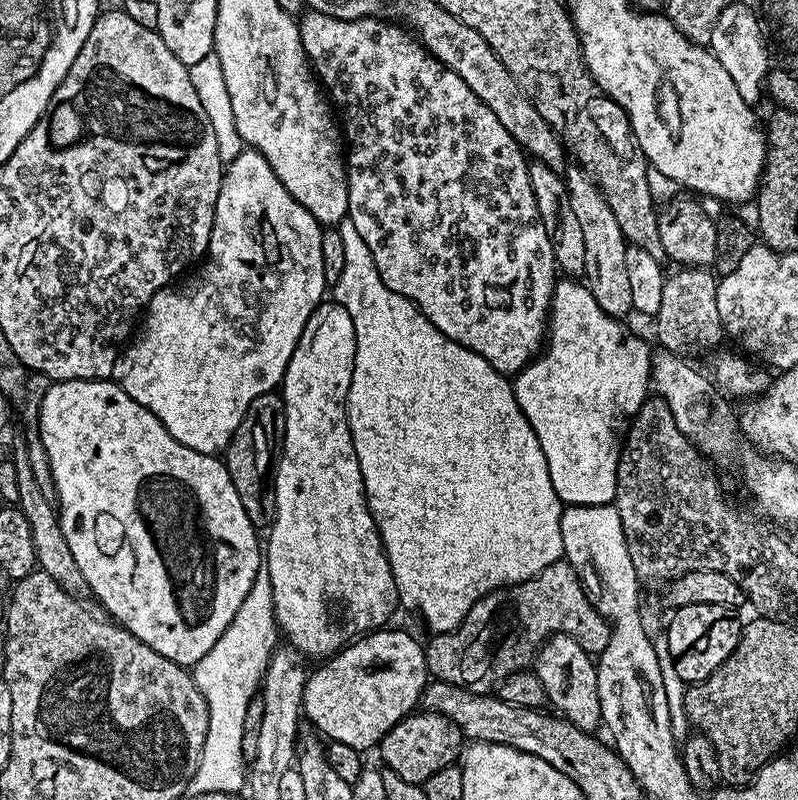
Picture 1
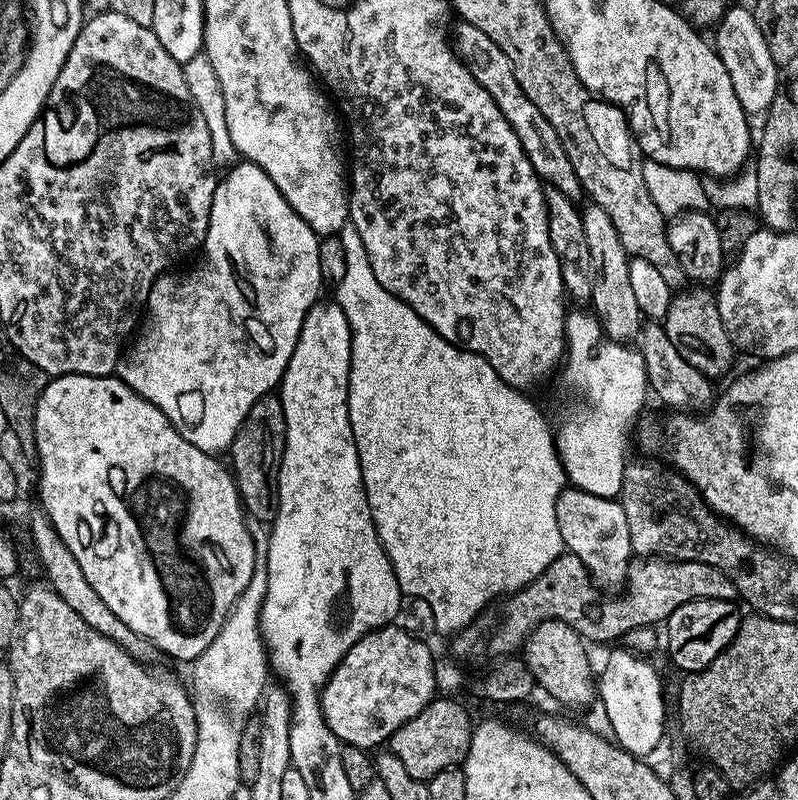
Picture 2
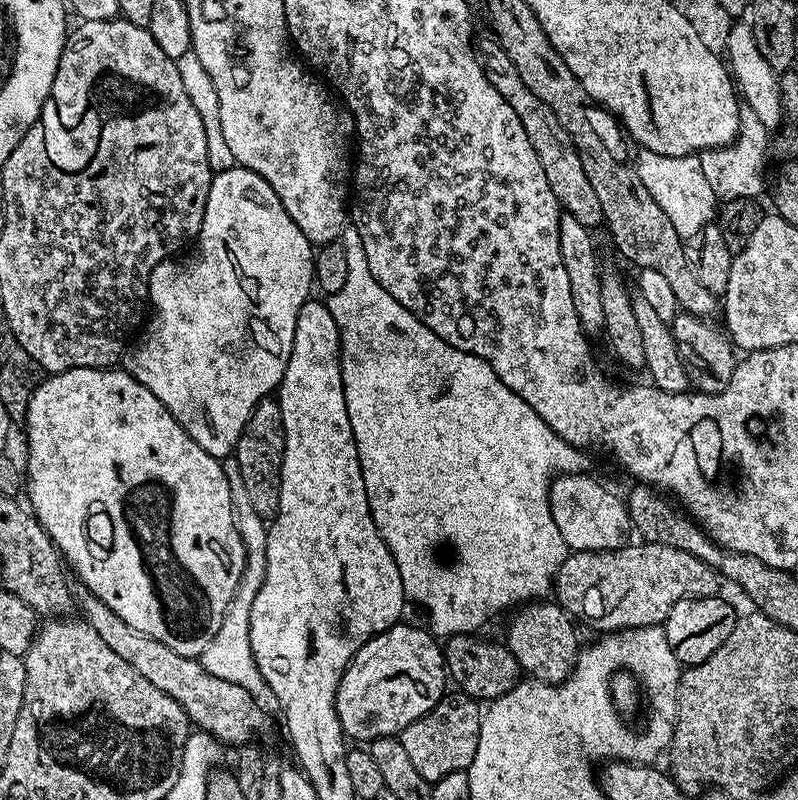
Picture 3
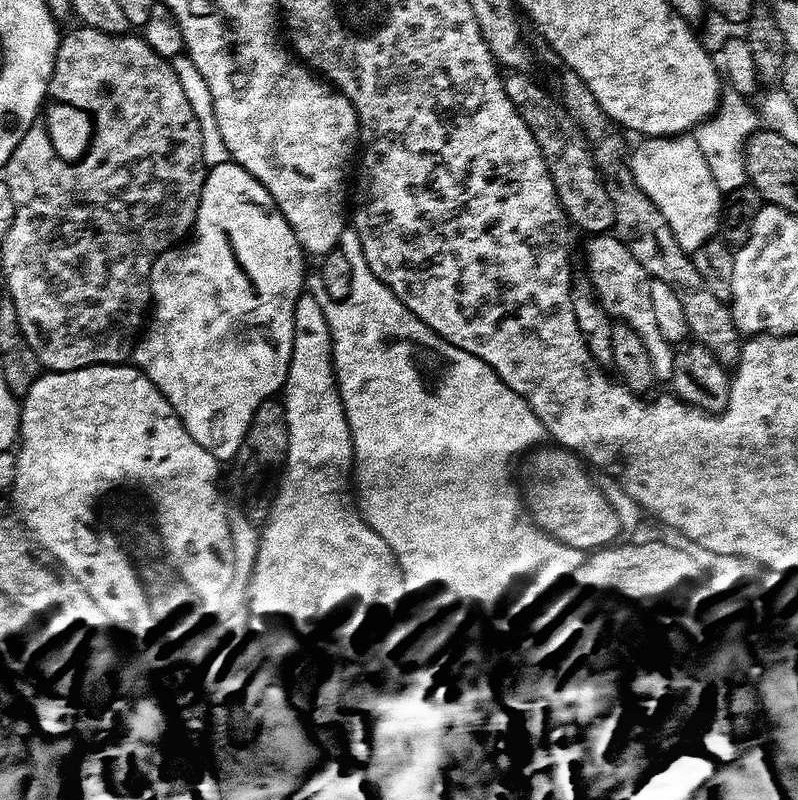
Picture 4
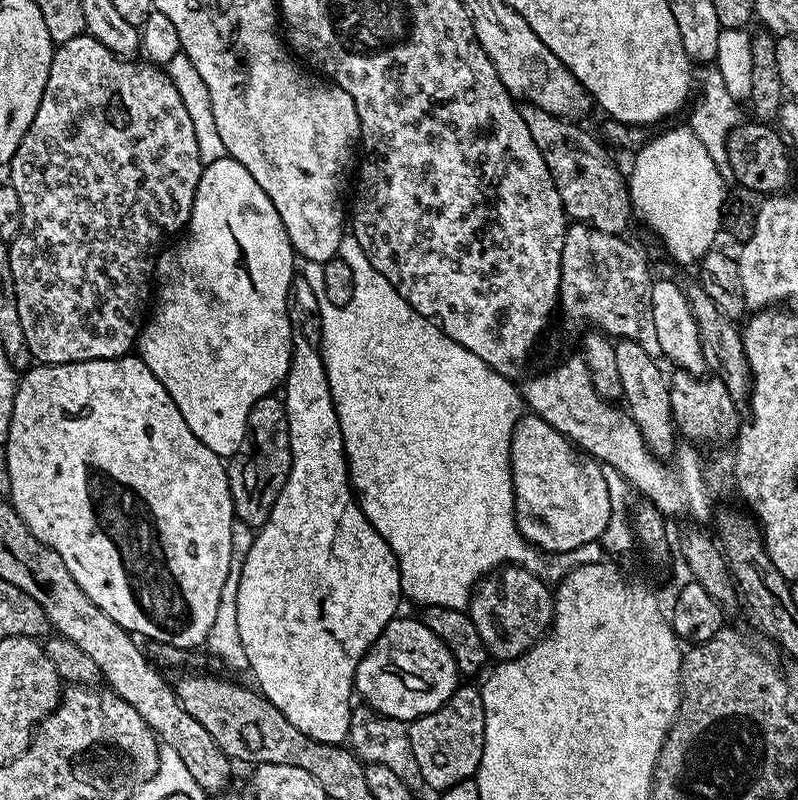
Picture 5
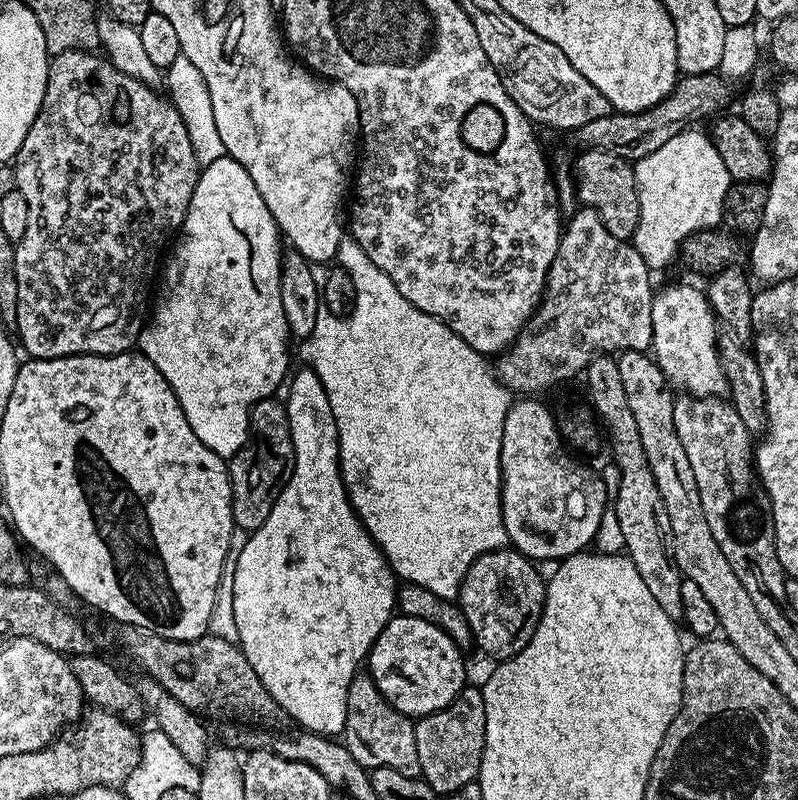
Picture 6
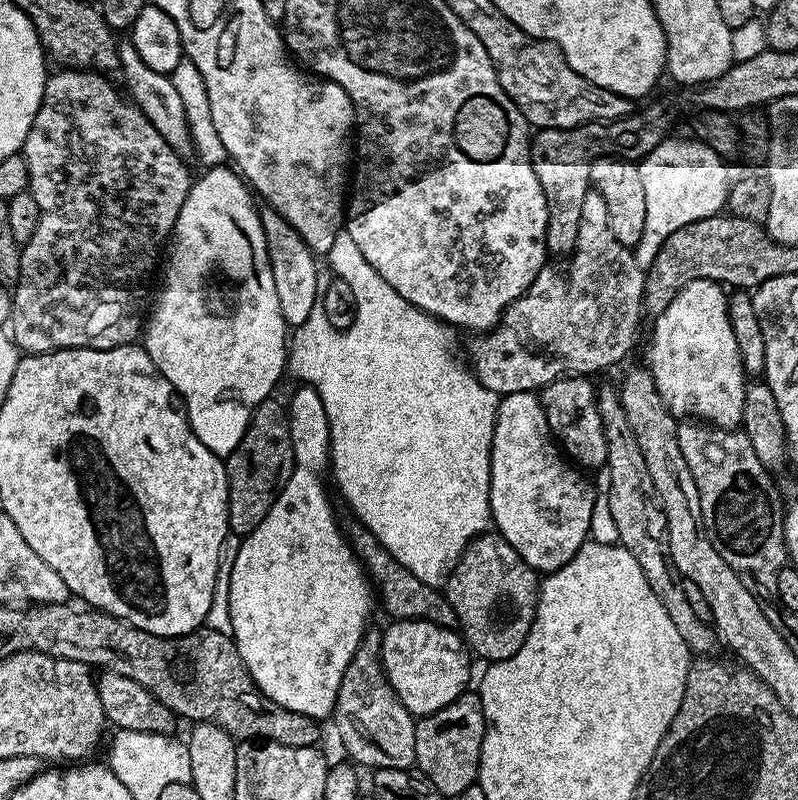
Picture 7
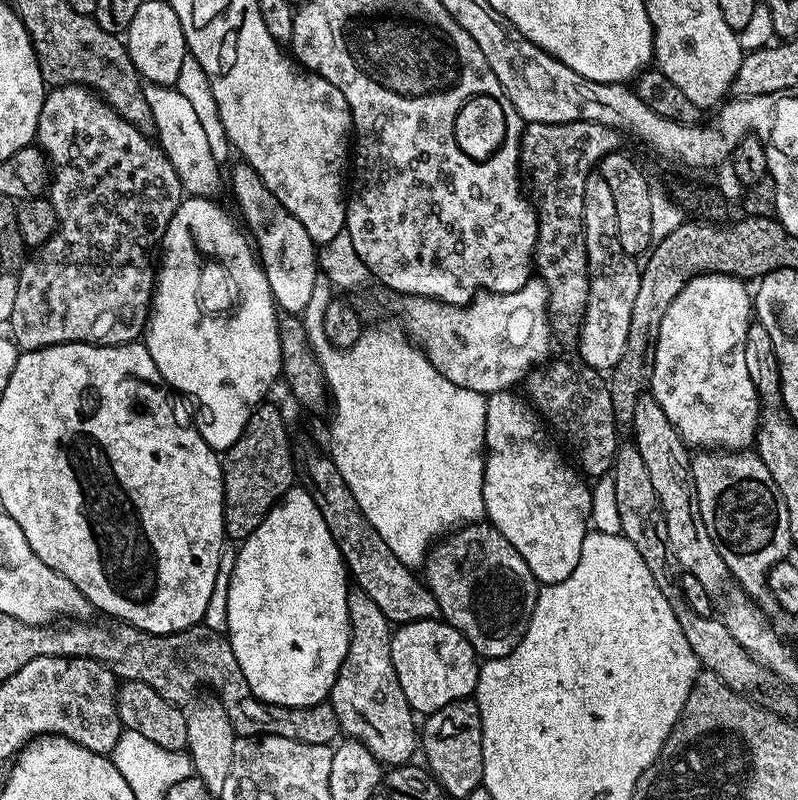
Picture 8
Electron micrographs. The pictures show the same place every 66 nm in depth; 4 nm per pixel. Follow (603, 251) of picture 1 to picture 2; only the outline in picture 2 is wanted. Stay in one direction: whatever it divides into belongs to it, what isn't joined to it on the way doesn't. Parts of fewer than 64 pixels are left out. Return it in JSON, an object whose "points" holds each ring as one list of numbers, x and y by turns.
{"points":[[589,203,580,213,582,230,586,233,586,243,592,259,592,299,591,311,596,320,604,327,604,335,620,344,628,344,641,335,646,323,646,317,640,311,638,301,630,282,630,259,628,251,618,238,618,230,614,230,614,222,602,206]]}

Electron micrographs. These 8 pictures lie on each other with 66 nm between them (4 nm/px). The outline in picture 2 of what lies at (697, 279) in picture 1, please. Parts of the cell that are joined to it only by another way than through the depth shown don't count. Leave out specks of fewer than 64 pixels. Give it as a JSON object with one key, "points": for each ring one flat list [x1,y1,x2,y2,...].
{"points":[[700,286,690,288,673,295,670,310,662,317,666,338,674,342,678,354,682,354,682,358,686,358,686,362,690,362,694,370,709,378,724,376,732,364,732,339,726,334,726,326,722,326,722,318,718,314,713,293]]}

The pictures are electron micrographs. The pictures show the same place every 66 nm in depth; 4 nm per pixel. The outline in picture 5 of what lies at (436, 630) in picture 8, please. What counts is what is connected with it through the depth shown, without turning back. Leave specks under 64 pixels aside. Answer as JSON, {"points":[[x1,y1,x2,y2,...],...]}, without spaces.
{"points":[[397,618,392,620,386,630,372,645,360,661,356,671,355,691,365,696,367,703,383,716,389,716,395,720,411,722,420,716,425,716,437,710,456,693,458,687,458,673,456,663,452,657,452,651,430,630,423,619,403,620]]}

